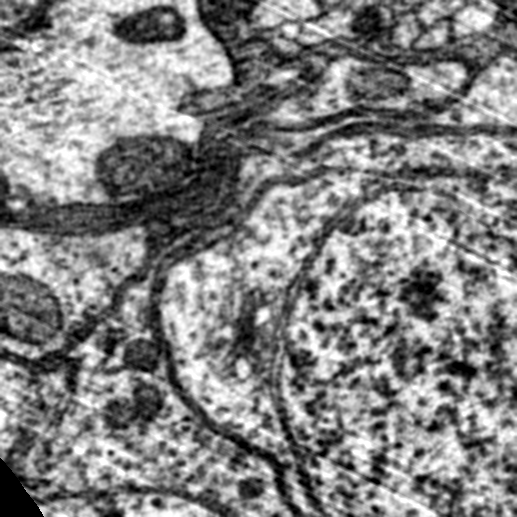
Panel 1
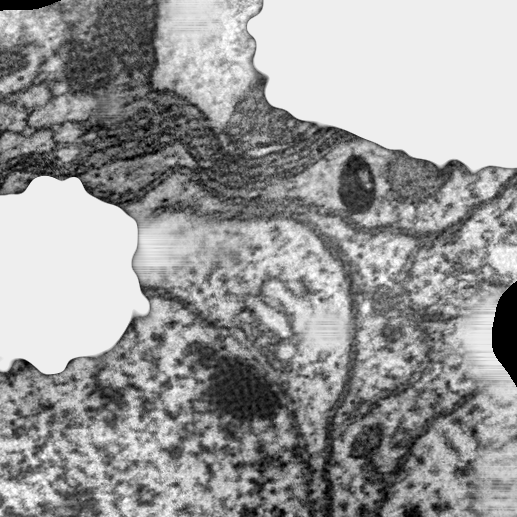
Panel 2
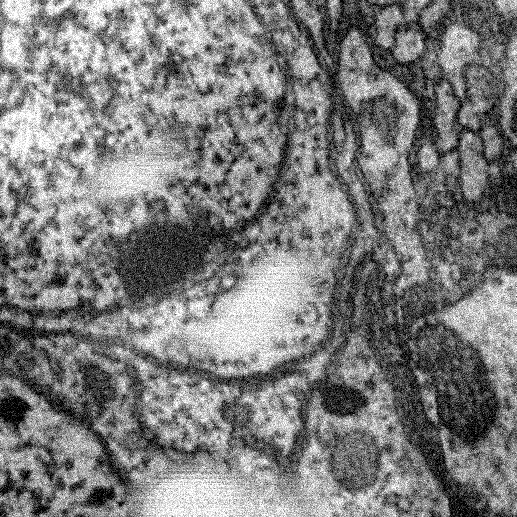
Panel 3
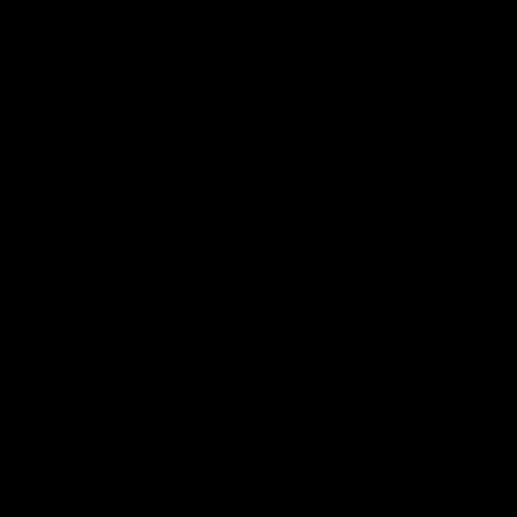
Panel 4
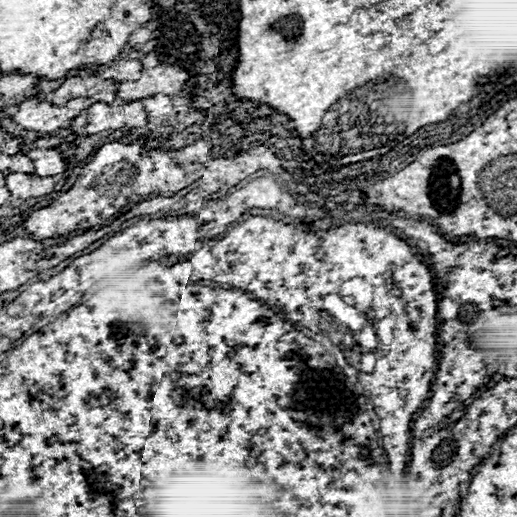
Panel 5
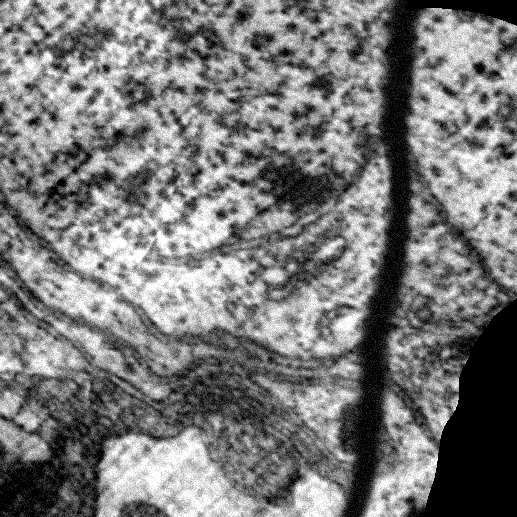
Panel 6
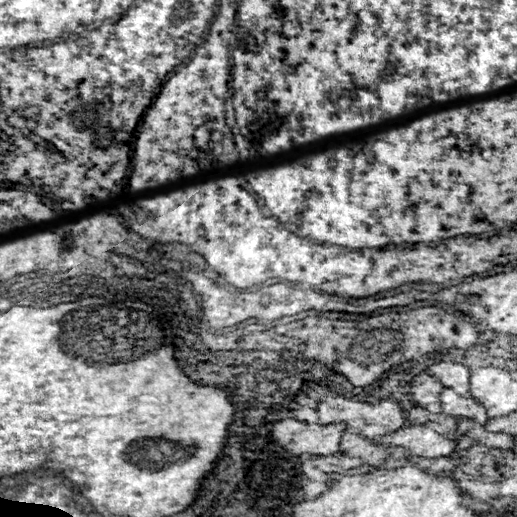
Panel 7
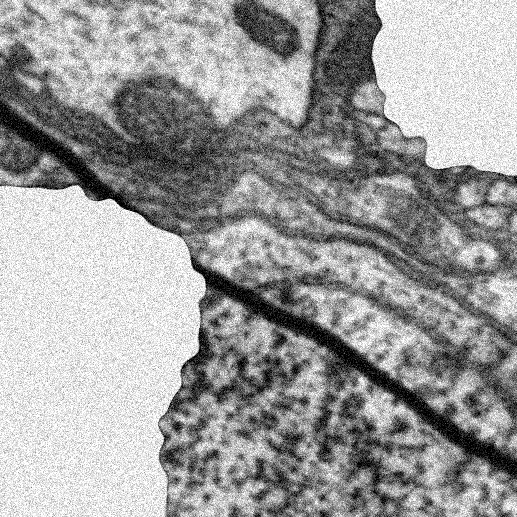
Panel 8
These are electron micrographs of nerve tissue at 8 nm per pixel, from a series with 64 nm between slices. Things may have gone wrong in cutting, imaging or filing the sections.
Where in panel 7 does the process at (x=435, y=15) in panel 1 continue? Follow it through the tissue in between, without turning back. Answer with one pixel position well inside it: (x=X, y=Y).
(x=452, y=403)

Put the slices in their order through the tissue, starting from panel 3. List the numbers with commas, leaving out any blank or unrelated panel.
3, 2, 5, 6, 7, 8, 1

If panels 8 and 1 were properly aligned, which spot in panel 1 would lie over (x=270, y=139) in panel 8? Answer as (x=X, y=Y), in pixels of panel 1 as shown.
(x=208, y=105)

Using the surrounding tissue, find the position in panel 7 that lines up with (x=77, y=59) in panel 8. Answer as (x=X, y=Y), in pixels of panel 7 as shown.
(x=14, y=349)

